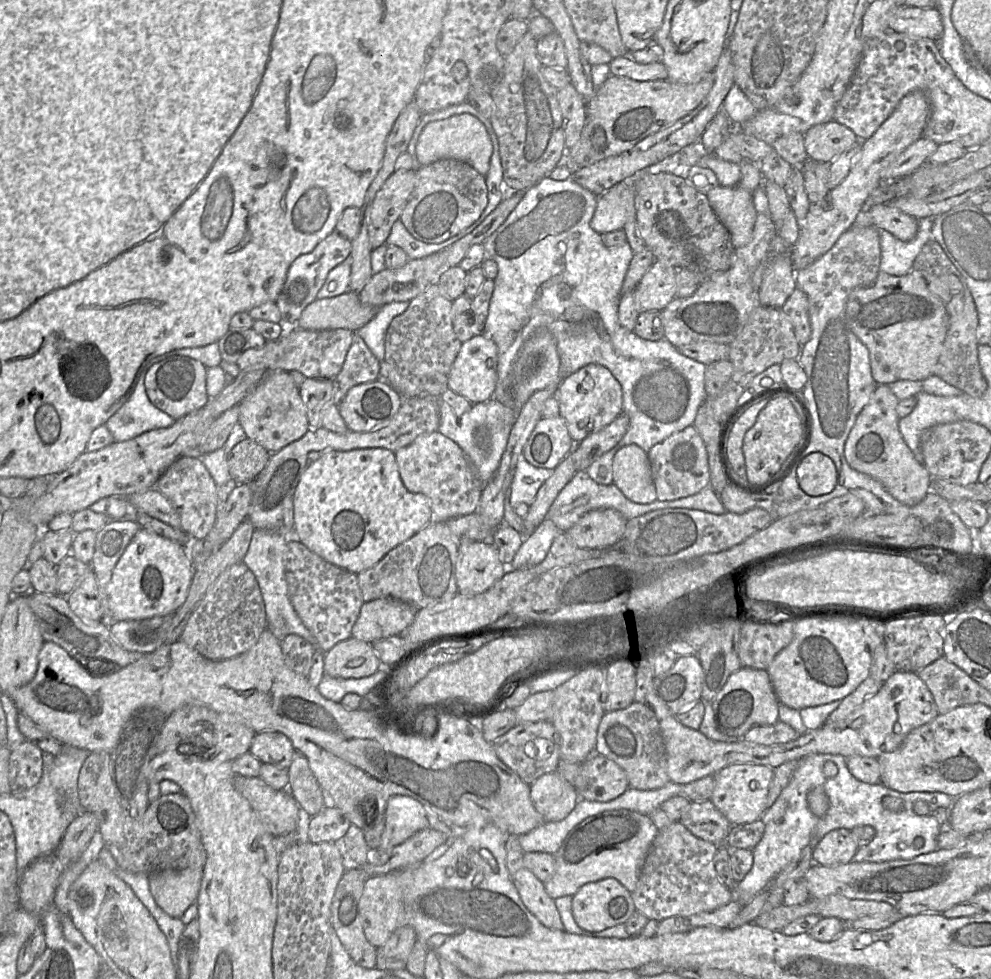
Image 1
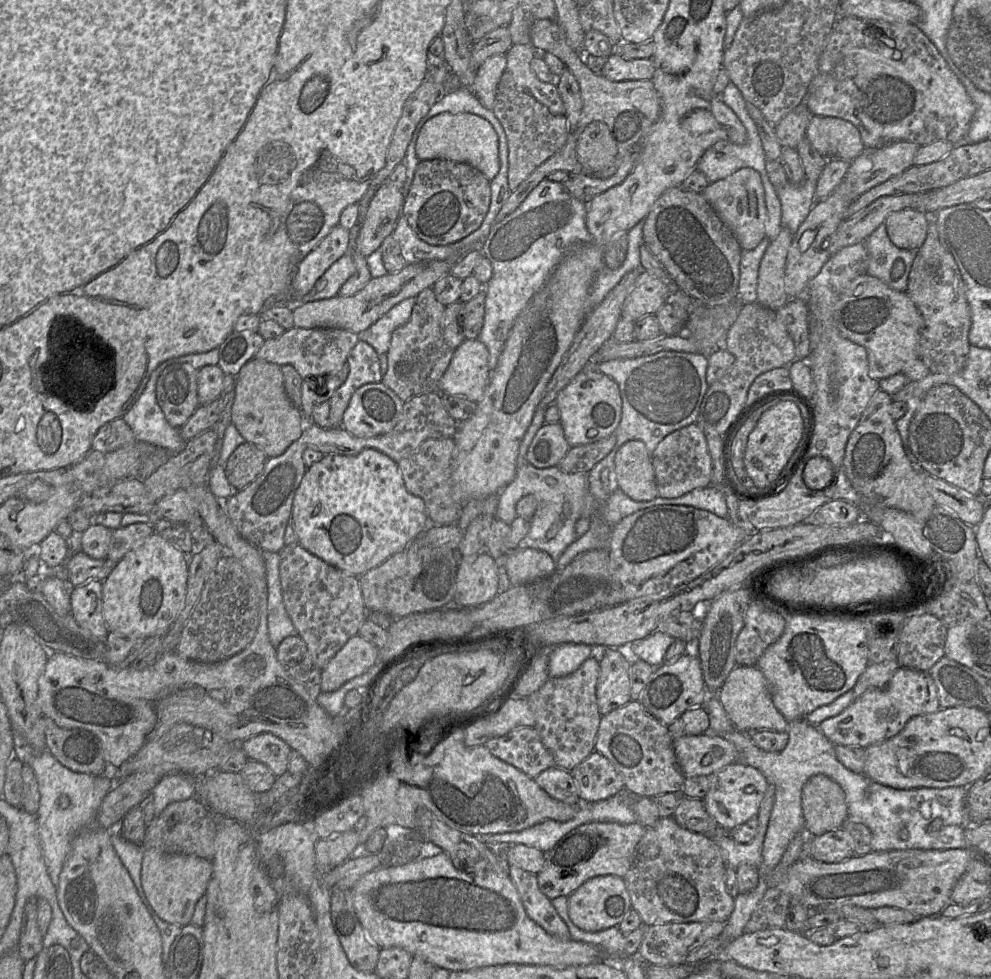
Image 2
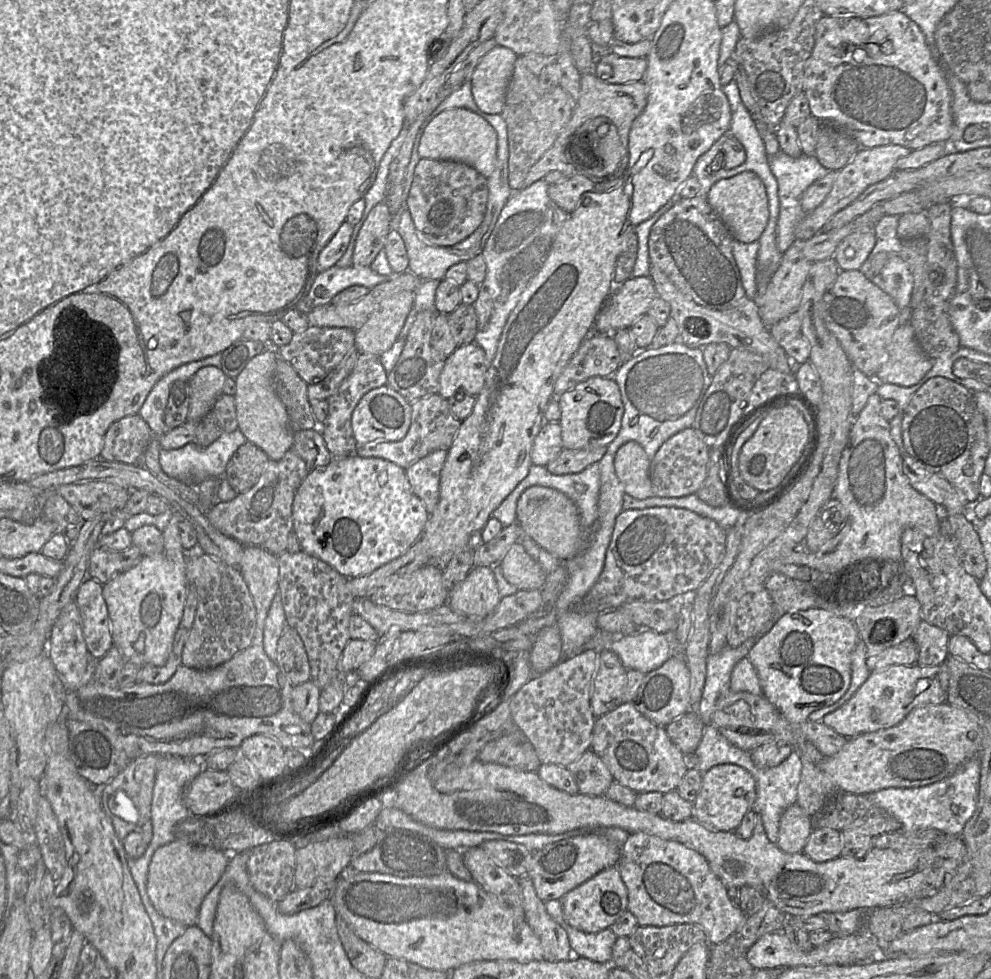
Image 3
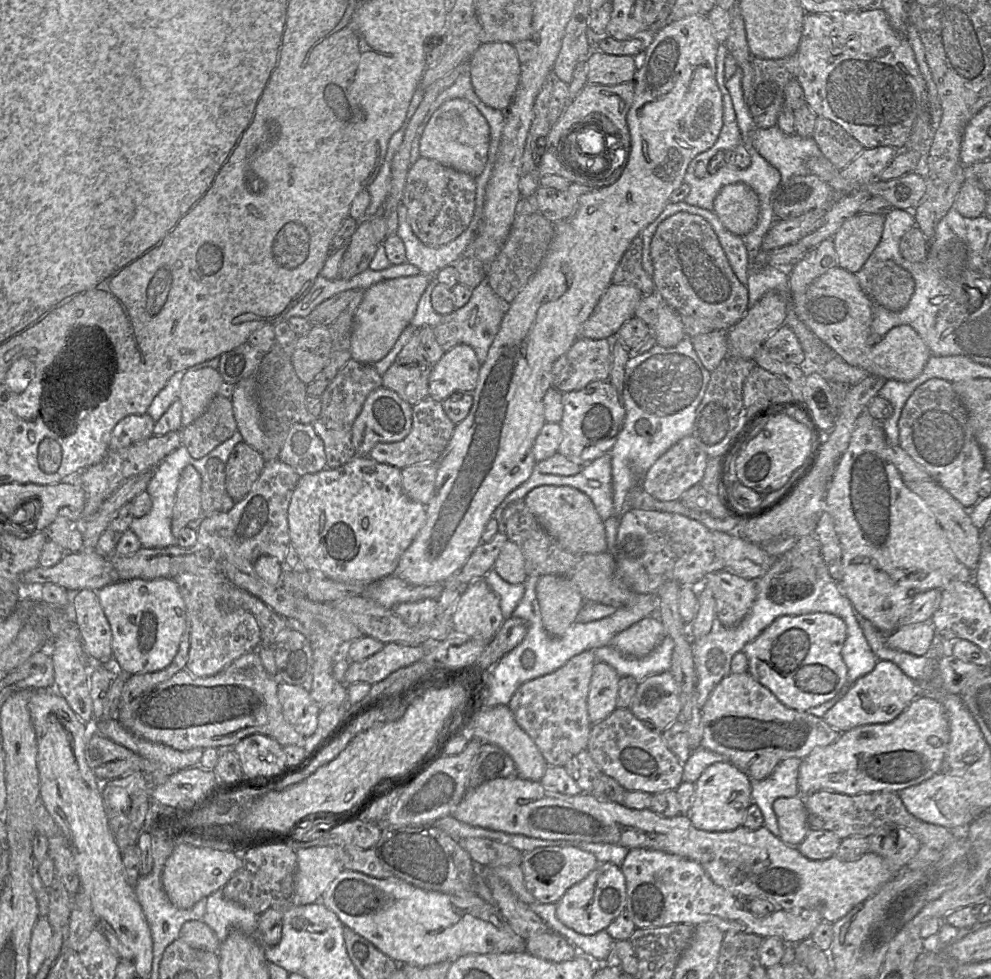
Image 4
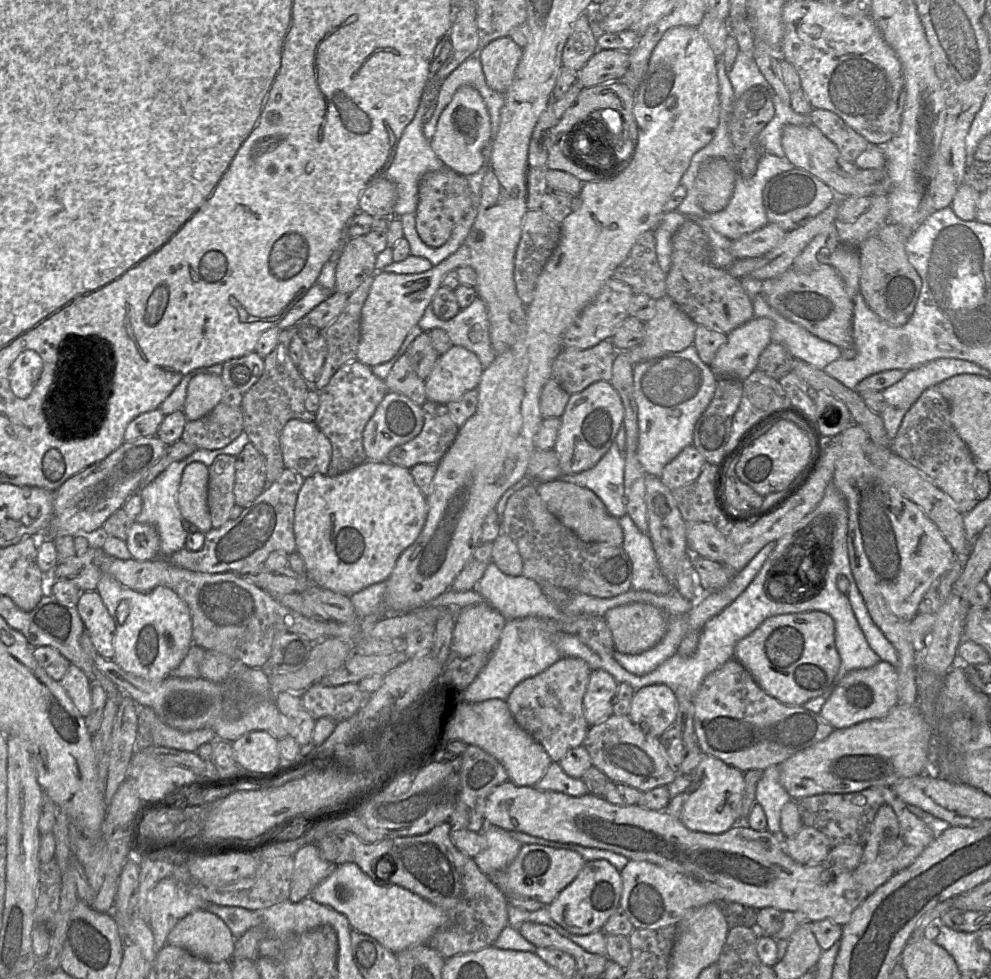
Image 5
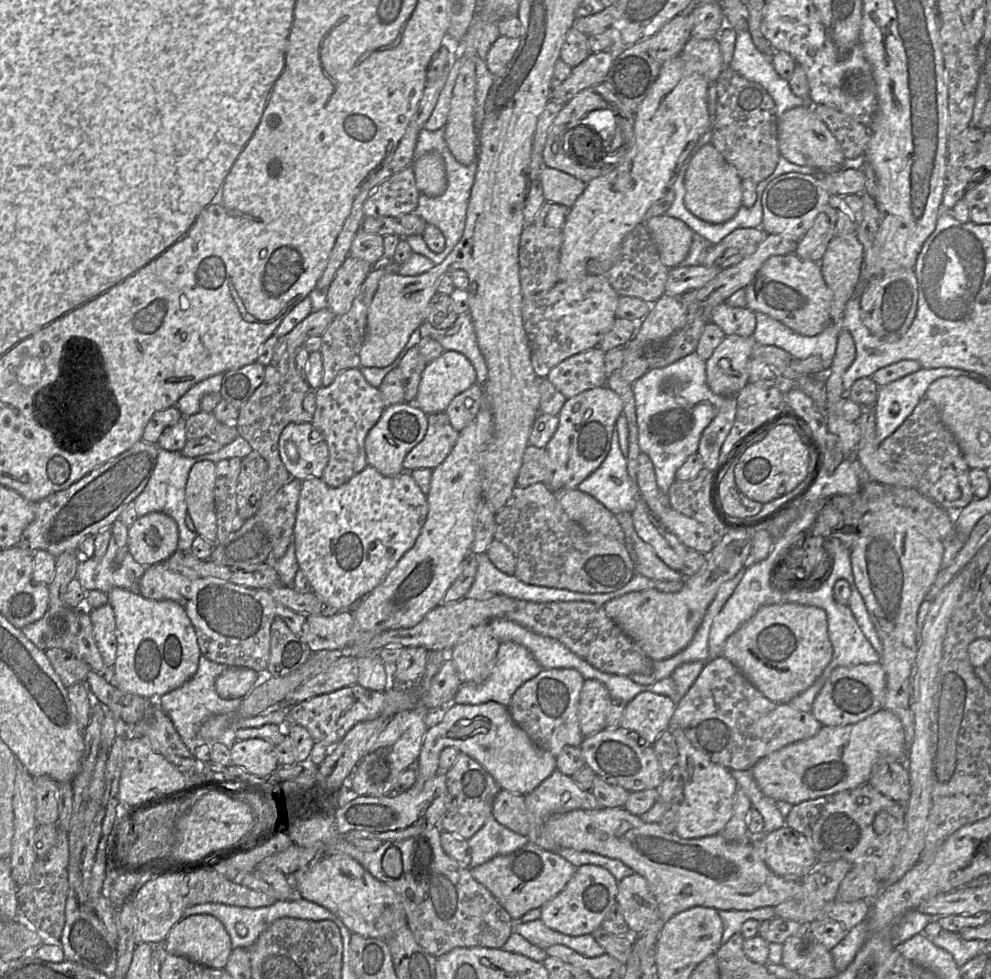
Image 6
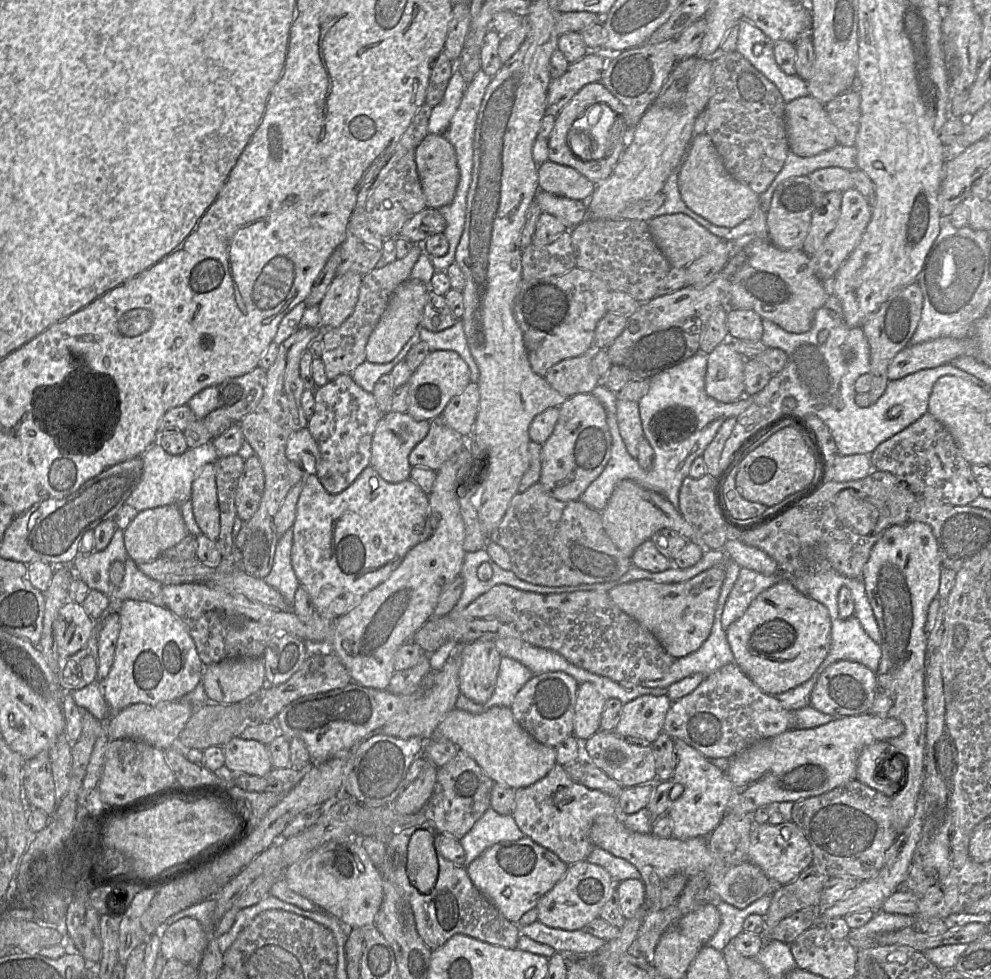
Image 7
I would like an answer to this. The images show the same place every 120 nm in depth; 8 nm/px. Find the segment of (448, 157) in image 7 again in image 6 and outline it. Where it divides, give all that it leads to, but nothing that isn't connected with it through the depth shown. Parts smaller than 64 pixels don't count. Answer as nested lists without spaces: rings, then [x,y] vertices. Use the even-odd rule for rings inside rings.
[[[430,151],[416,158],[412,165],[416,186],[428,197],[441,196],[447,188],[445,162],[440,153]]]

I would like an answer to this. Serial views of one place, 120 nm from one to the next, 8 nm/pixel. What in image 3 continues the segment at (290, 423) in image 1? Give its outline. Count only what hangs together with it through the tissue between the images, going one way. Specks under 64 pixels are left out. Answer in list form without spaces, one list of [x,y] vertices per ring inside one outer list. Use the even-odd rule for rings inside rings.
[[[268,347],[263,353],[253,357],[235,378],[236,417],[238,429],[248,442],[261,448],[271,460],[280,460],[292,449],[294,433],[290,428],[289,416],[285,405],[279,399],[273,385],[277,352]]]

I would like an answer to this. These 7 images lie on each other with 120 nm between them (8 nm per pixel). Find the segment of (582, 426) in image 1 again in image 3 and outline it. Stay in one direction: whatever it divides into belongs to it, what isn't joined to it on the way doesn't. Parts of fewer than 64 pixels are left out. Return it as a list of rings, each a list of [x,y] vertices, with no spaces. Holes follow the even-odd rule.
[[[594,376],[556,396],[560,406],[563,449],[591,449],[608,446],[621,427],[624,405],[620,389],[612,377]]]

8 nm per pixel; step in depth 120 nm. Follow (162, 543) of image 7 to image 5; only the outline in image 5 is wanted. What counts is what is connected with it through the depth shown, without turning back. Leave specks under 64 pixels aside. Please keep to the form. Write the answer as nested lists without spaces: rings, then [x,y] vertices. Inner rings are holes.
[[[134,521],[126,545],[134,560],[150,561],[160,557],[160,538],[152,524]]]

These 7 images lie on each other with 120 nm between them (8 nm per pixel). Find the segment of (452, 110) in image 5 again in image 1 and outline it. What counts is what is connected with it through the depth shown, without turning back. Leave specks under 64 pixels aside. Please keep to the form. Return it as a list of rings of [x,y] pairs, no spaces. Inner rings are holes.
[[[458,114],[447,119],[429,122],[416,144],[417,166],[426,166],[441,159],[455,159],[470,164],[481,175],[489,171],[493,145],[484,124],[476,117]]]

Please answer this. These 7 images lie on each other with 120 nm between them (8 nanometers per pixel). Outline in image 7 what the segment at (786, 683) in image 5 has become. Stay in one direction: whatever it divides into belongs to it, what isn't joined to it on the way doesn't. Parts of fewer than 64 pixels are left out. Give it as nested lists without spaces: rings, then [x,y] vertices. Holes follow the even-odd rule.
[[[780,580],[760,593],[744,615],[726,630],[734,663],[769,695],[778,695],[807,681],[827,657],[831,644],[831,619],[820,602],[798,591],[789,581]]]

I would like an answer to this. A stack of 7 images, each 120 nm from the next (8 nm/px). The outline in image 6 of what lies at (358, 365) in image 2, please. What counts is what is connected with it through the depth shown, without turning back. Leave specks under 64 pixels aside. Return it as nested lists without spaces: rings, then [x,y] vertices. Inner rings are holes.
[[[359,368],[339,373],[327,387],[315,391],[316,410],[312,426],[328,445],[329,461],[322,480],[330,487],[339,487],[362,471],[367,465],[365,439],[386,408],[378,388],[370,385]]]

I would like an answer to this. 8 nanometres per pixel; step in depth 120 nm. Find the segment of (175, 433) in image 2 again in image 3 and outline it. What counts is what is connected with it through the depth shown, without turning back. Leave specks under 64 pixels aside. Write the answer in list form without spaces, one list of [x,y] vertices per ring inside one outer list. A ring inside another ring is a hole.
[[[182,367],[166,374],[155,383],[138,414],[149,425],[152,437],[160,437],[166,432],[164,411],[168,402],[171,385],[178,380],[189,381],[194,371]]]

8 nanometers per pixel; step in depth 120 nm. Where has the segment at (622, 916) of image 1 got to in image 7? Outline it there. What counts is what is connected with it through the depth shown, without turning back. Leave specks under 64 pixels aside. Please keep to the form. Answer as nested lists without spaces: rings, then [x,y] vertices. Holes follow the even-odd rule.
[[[586,860],[568,867],[565,876],[536,905],[538,921],[556,929],[575,931],[583,929],[594,919],[609,900],[615,885],[610,874],[601,866]]]

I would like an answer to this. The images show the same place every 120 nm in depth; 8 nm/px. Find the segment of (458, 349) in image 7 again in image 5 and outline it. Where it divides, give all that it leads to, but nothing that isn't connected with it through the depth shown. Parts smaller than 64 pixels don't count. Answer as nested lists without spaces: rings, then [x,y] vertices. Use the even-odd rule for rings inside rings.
[[[479,297],[449,320],[439,319],[430,303],[417,325],[423,332],[435,328],[444,330],[454,346],[462,346],[474,353],[483,369],[488,368],[495,359],[496,354],[489,335],[487,309]]]

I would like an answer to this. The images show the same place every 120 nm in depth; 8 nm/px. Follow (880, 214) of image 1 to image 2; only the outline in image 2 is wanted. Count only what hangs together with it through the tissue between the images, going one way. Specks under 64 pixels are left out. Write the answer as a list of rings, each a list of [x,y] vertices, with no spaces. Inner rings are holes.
[[[903,209],[889,214],[884,225],[891,242],[905,250],[919,250],[926,240],[930,215],[916,209]]]

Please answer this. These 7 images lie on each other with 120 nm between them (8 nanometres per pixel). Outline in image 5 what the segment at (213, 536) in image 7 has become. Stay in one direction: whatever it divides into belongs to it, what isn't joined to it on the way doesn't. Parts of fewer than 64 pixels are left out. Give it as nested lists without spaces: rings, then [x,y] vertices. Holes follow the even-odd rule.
[[[191,462],[184,468],[178,491],[183,519],[193,523],[202,533],[213,528],[207,500],[208,480],[208,467],[201,462]]]

